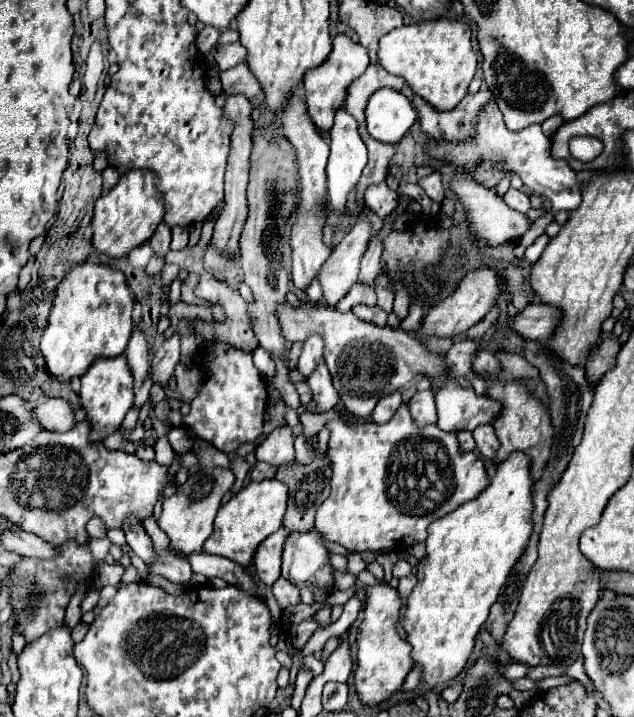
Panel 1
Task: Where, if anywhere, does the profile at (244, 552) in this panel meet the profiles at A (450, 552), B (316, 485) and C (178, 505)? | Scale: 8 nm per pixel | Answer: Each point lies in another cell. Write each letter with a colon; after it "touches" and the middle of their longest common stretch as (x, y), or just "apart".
A: apart
B: touches (287, 498)
C: touches (213, 528)

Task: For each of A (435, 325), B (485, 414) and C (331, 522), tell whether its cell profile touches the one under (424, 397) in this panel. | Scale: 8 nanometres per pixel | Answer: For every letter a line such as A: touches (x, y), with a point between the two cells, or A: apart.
A: apart
B: touches (435, 407)
C: touches (413, 418)

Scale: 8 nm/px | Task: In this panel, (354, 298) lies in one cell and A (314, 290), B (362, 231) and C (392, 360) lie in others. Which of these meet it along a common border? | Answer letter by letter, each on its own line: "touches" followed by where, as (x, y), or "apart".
A: apart
B: touches (346, 292)
C: touches (341, 310)

